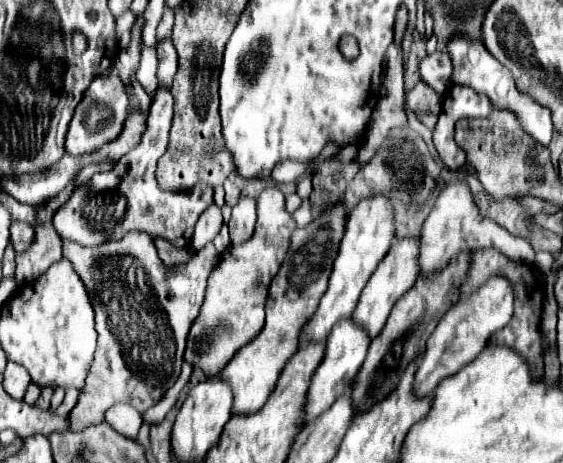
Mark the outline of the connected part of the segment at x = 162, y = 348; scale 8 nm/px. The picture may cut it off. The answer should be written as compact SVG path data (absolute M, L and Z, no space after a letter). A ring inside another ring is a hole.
M129 232L121 240L91 248L67 240L63 242L63 258L71 260L87 292L91 292L97 330L97 350L85 388L71 412L71 430L79 432L103 422L107 408L115 402L131 404L145 414L145 410L163 398L181 372L189 328L199 316L207 276L219 262L217 250L213 244L207 244L187 266L167 270L157 256L153 238L145 232ZM135 266L145 274L145 292L135 286L129 288L121 276L123 270L135 270Z

